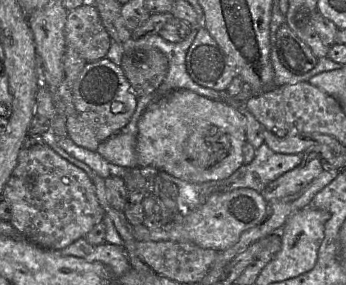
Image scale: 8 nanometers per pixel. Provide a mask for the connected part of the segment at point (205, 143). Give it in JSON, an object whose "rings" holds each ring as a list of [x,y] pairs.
{"rings":[[[175,89],[147,107],[137,128],[138,167],[145,171],[163,171],[187,182],[204,183],[226,179],[244,163],[243,148],[247,140],[243,109],[235,108],[223,100],[211,99],[188,89]]]}

